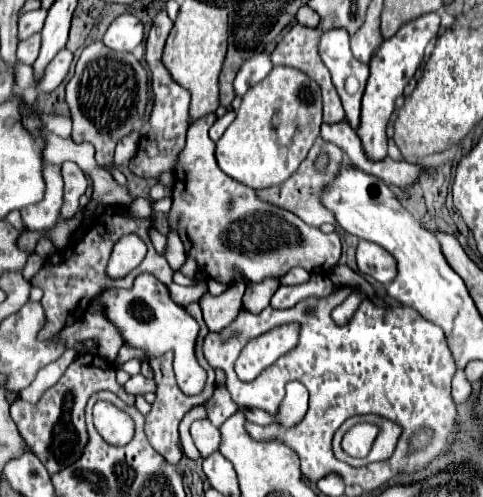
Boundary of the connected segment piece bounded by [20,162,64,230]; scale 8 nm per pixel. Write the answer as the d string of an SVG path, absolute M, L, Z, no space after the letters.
M44 162L42 176L44 176L44 182L46 182L44 198L38 204L26 206L26 208L20 210L22 220L24 220L28 230L50 228L60 218L62 192L64 192L64 182L62 182L62 176L60 176L60 166Z

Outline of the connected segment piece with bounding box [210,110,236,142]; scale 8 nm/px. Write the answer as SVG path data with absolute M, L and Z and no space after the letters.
M230 110L230 112L226 112L222 118L218 118L218 120L214 122L214 126L210 128L210 138L212 138L214 142L216 142L216 140L220 140L220 136L226 132L226 128L228 128L228 126L230 126L230 122L234 120L234 116L236 116L236 114Z

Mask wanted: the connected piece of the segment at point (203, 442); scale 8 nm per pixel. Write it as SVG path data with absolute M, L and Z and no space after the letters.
M208 418L196 420L196 422L190 426L190 432L192 432L194 444L196 444L196 448L200 450L202 458L206 458L206 456L210 456L212 452L218 450L218 444L220 444L220 432L218 432L216 426L210 424Z

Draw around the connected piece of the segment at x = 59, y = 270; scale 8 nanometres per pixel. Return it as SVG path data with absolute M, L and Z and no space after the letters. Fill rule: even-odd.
M114 206L106 208L104 214L98 216L98 220L86 230L82 242L78 244L72 244L64 250L58 250L54 252L42 266L42 270L32 278L32 284L34 286L40 286L44 290L44 296L42 296L42 306L44 306L44 312L46 312L46 326L44 326L44 334L54 334L54 332L60 332L62 328L66 328L70 324L70 320L78 322L90 300L102 292L102 288L108 288L108 286L118 286L118 288L130 288L134 278L142 272L150 272L154 274L160 282L164 284L170 284L172 282L172 268L168 266L166 258L162 254L158 254L150 242L150 236L148 236L148 230L150 226L154 226L154 216L150 218L144 218L144 220L136 220L132 218L126 210L118 210ZM134 232L136 236L140 238L146 238L146 246L148 246L148 254L146 258L142 260L142 264L138 268L134 268L128 276L124 278L110 278L106 274L106 264L108 264L108 258L110 258L110 252L112 252L112 246L124 236L124 234L130 234Z

